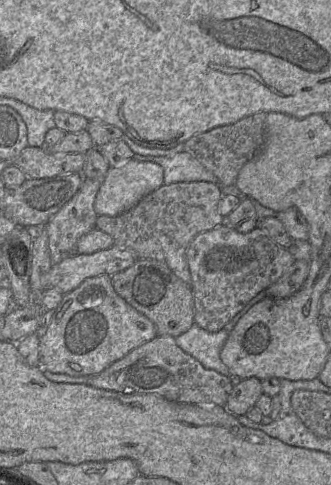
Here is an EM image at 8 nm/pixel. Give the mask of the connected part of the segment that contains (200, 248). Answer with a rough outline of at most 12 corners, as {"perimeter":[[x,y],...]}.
{"perimeter":[[224,224],[187,249],[194,323],[222,330],[296,259]]}

